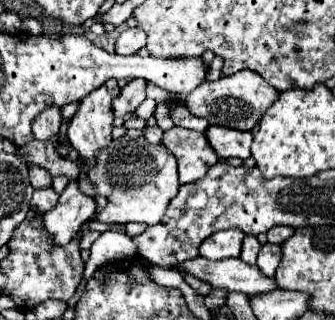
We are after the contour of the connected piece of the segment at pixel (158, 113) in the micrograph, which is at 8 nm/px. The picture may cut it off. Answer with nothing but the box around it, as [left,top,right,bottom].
[154,104,174,130]

